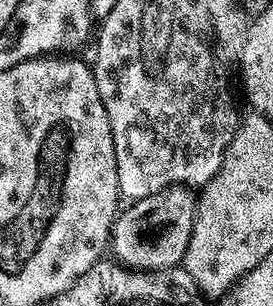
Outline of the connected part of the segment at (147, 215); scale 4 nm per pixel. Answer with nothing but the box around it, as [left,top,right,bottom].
[111,184,197,270]

